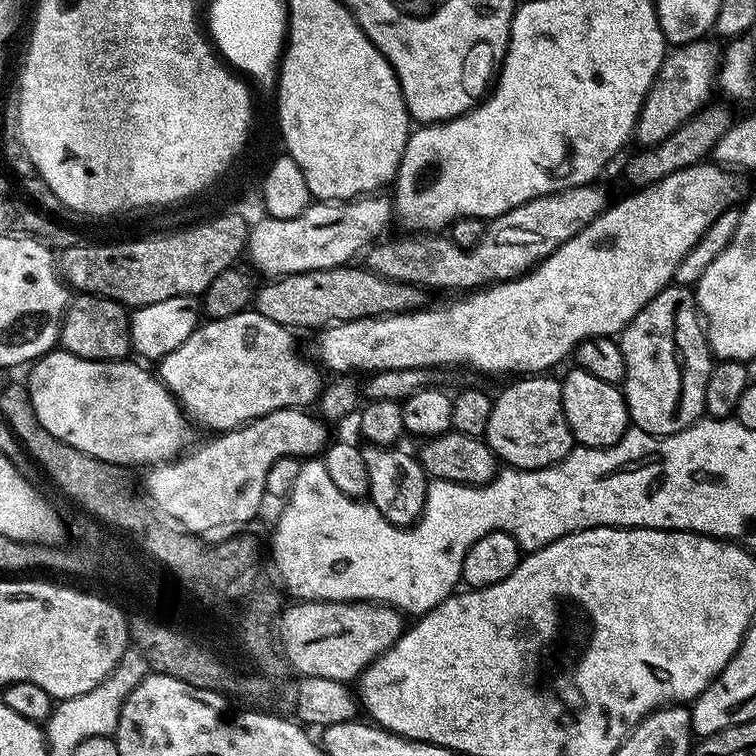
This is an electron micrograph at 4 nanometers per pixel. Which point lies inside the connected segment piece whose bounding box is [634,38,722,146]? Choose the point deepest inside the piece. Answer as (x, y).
(683, 86)

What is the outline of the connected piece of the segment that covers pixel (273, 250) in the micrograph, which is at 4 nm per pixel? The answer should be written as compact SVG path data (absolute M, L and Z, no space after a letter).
M369 194L358 196L355 200L325 200L323 202L313 202L308 205L307 210L298 218L282 218L274 220L263 218L257 224L251 225L246 241L246 256L252 259L251 267L257 273L261 272L261 277L275 278L278 276L289 276L299 272L309 272L310 270L326 270L327 268L343 268L356 255L363 253L373 242L379 241L385 235L388 223L394 220L394 204L388 200L384 194Z

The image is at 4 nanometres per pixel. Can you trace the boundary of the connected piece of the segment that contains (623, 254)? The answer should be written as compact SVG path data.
M701 162L692 164L684 169L678 169L676 173L670 174L650 184L641 187L636 192L637 196L628 196L625 200L620 200L605 208L603 214L594 218L574 238L570 238L558 250L554 250L545 260L541 260L535 268L529 268L527 272L516 277L515 280L502 280L499 284L489 284L483 288L469 291L467 294L460 294L457 300L448 300L445 304L432 304L417 308L415 312L395 312L392 316L367 316L357 320L342 320L338 324L329 324L319 333L316 340L316 356L325 369L332 371L332 374L371 374L385 371L388 368L478 368L482 372L516 372L512 374L544 374L549 371L551 364L556 364L559 360L564 360L573 355L576 345L581 344L588 336L610 336L615 337L624 331L635 316L642 311L645 306L661 292L663 288L669 287L673 283L678 266L682 258L696 243L702 238L702 234L708 227L722 215L727 208L733 207L737 203L736 199L740 196L740 188L736 185L733 173L727 167L715 162Z

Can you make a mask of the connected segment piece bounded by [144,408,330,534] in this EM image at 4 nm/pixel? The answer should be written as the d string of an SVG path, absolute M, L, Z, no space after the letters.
M302 408L274 410L249 424L241 424L229 432L213 435L213 440L200 445L197 443L173 460L151 465L145 471L148 473L144 476L144 488L148 491L153 506L157 508L155 511L165 512L169 521L177 520L172 522L189 534L205 534L204 532L212 532L215 528L224 528L227 524L244 524L247 520L254 519L260 512L260 503L266 500L264 479L266 474L270 474L270 466L274 466L274 462L283 456L315 457L323 453L329 443L329 425L319 415L311 416L310 413Z

